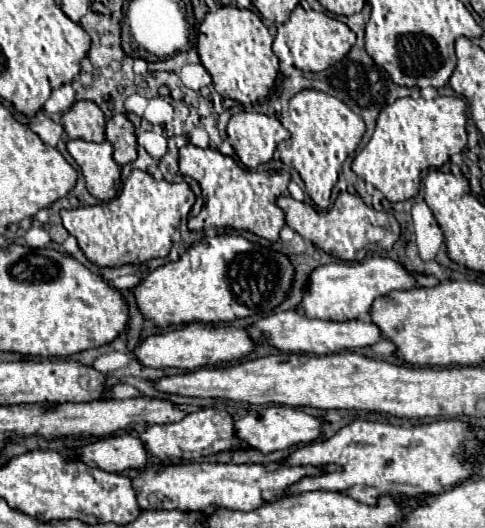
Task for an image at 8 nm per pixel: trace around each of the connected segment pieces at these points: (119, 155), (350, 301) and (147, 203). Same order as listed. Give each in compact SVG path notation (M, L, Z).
M118 113L106 123L106 139L114 145L114 161L118 165L126 165L136 161L138 157L138 141L134 123L126 113Z
M372 257L362 263L328 263L312 271L302 297L300 309L310 319L326 321L352 321L368 313L376 297L388 295L394 289L412 289L412 275L388 257Z
M134 169L122 187L122 193L108 203L92 207L64 209L62 223L70 235L76 237L88 261L100 267L120 267L126 263L144 263L154 257L166 257L173 245L172 233L182 217L187 217L195 203L195 195L188 183L154 181L142 169Z

